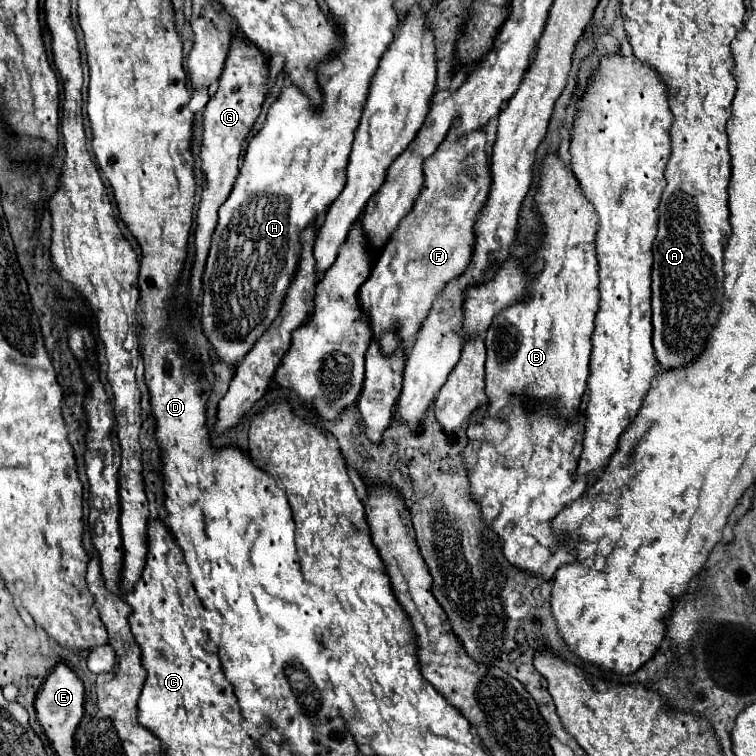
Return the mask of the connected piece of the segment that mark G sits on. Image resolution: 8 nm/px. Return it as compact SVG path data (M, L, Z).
M234 29L232 47L230 47L230 53L224 63L224 71L218 81L218 91L212 95L204 111L204 141L202 141L200 157L202 157L202 171L206 177L206 187L202 191L202 201L198 207L196 261L194 261L192 279L190 279L192 307L198 305L200 277L204 271L206 257L208 257L210 239L212 239L212 233L218 221L218 207L226 201L238 177L238 161L240 161L242 143L246 141L248 133L252 131L262 111L262 103L266 99L266 83L268 83L268 57L254 43L246 41L240 29Z

